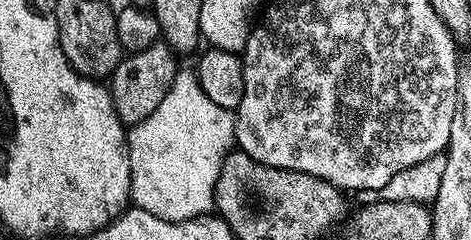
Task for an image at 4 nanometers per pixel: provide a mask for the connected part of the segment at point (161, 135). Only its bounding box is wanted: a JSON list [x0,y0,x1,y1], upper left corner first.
[128,69,234,222]

